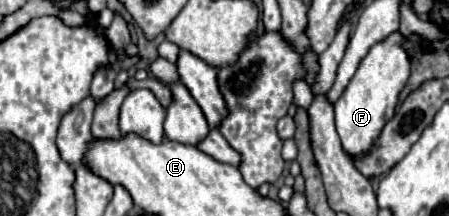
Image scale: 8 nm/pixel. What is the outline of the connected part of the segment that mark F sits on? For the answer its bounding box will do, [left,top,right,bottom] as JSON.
[335,30,411,156]

